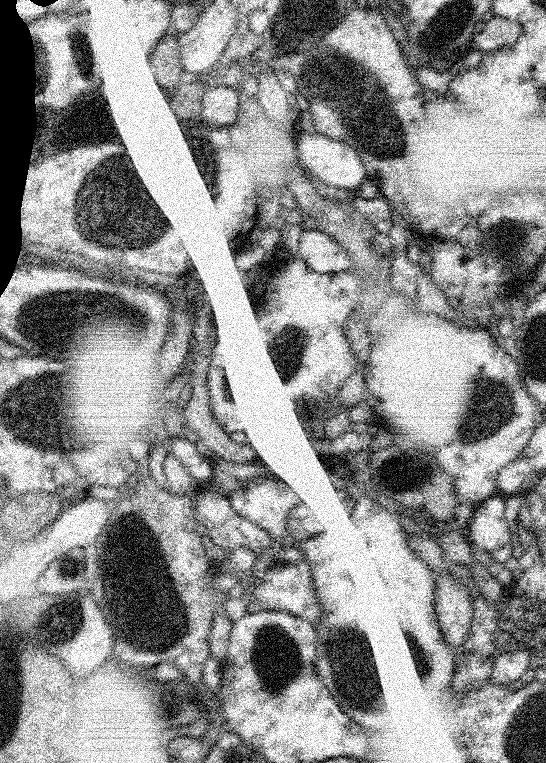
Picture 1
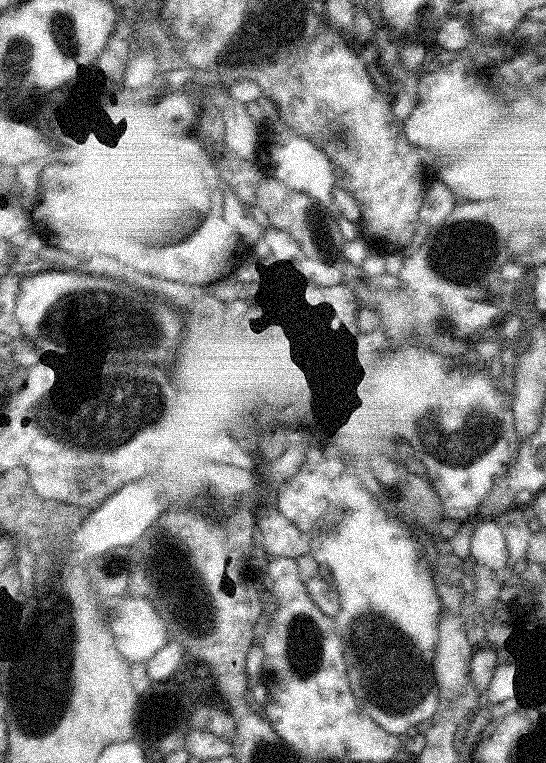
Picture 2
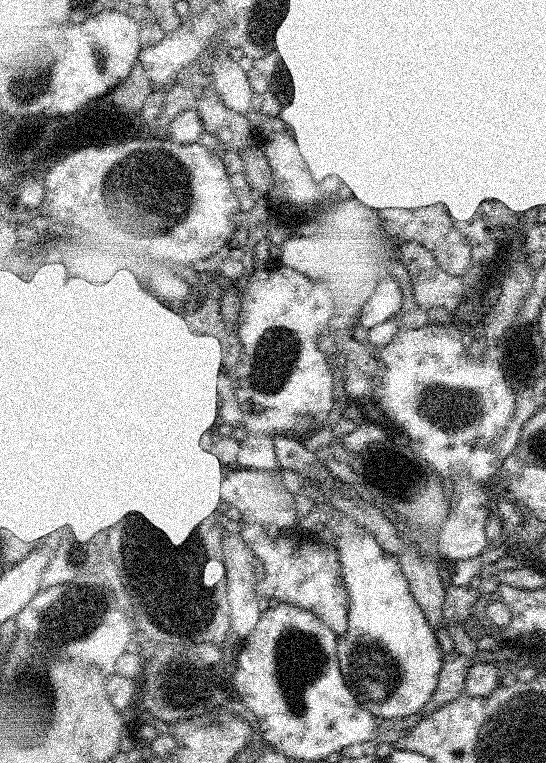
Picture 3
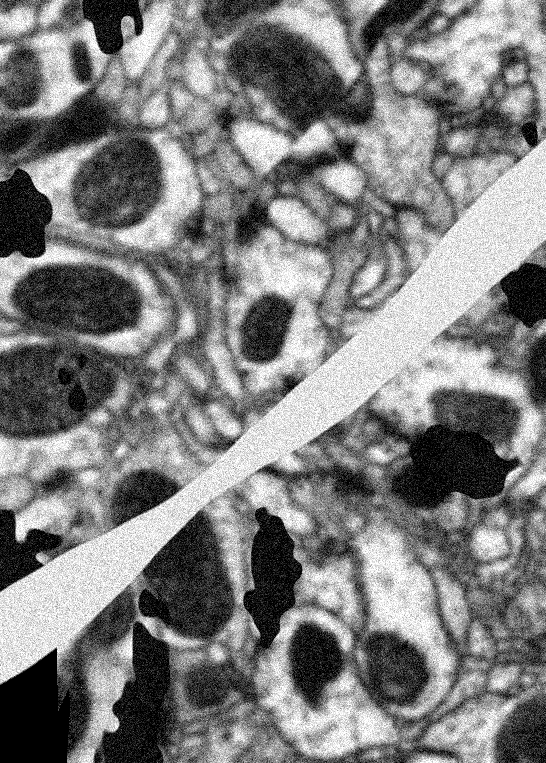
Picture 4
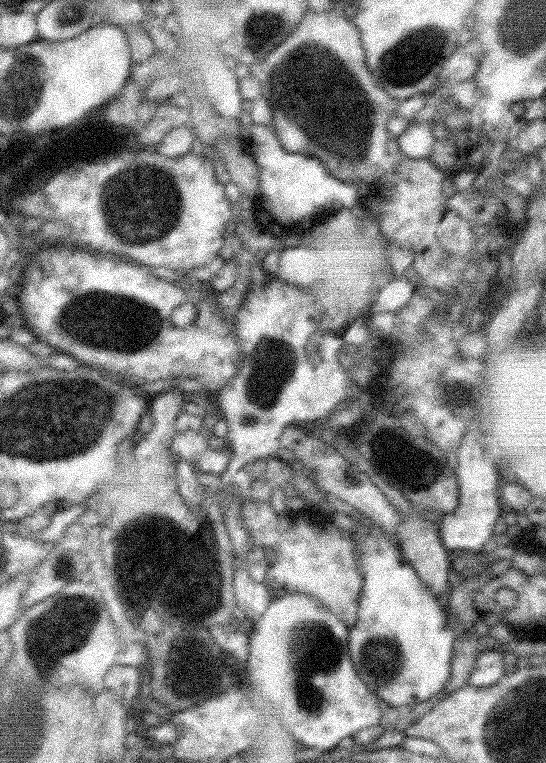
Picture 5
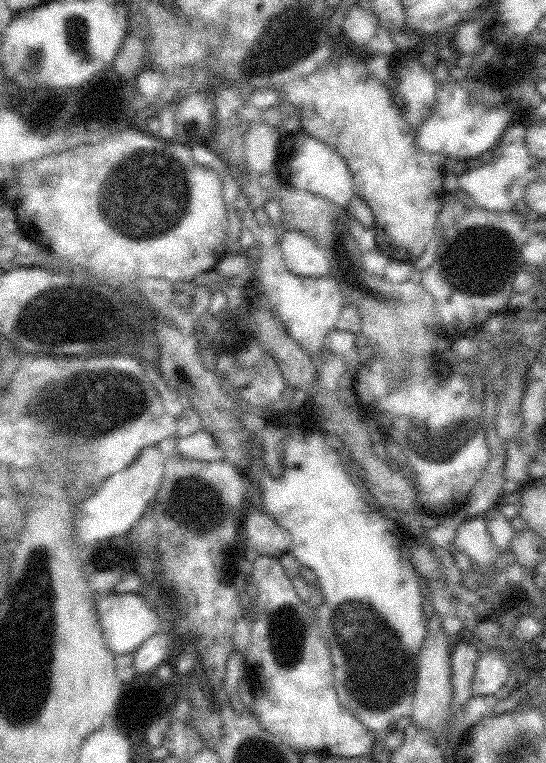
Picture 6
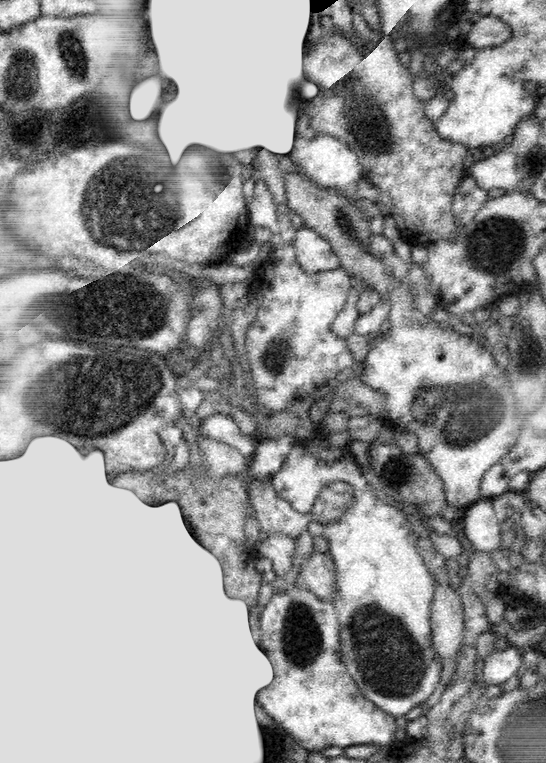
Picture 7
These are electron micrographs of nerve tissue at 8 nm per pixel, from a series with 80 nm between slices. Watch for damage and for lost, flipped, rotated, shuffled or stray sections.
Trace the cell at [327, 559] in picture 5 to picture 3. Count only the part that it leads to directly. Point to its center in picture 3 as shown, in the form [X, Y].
[300, 569]

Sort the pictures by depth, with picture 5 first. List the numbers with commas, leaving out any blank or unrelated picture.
5, 3, 4, 1, 7, 2, 6

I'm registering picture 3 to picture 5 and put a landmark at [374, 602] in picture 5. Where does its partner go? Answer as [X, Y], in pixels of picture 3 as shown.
[366, 614]

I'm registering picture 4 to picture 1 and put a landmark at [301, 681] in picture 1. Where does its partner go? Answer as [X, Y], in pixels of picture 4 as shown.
[334, 676]

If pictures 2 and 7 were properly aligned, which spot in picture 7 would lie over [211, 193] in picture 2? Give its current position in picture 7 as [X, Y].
[241, 189]

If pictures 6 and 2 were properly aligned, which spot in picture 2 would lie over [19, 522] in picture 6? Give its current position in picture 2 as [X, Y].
[36, 528]

